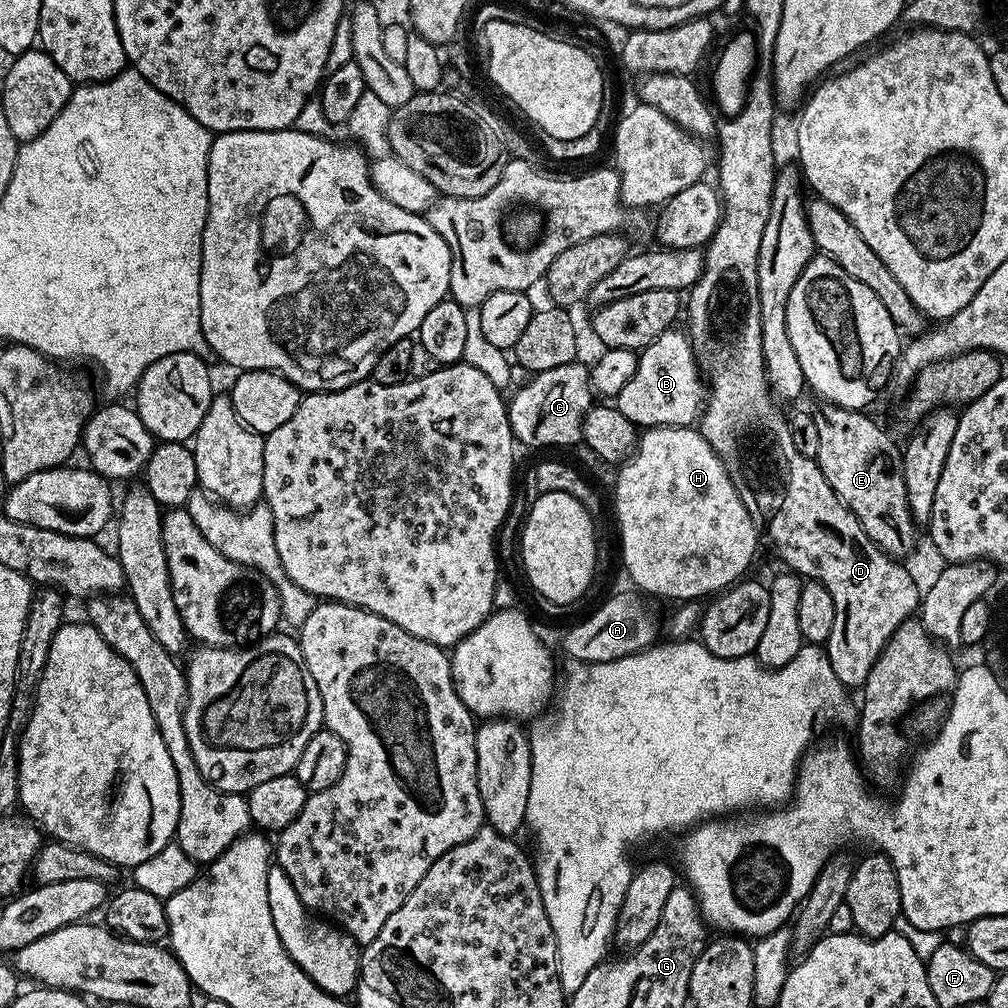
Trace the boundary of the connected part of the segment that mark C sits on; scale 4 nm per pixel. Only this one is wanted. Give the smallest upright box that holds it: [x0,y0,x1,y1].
[507,362,594,448]

